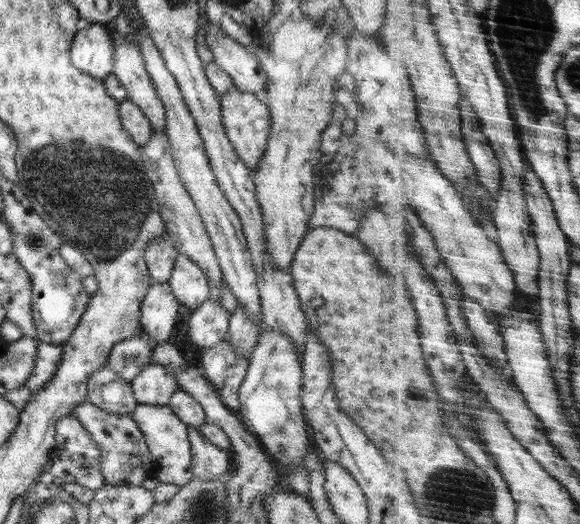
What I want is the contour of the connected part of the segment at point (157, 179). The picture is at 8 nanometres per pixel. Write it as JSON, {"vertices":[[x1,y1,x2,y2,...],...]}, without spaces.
{"vertices":[[154,130,148,145,142,146,141,149,142,163,145,165,146,175,155,191,155,198,158,202,160,218,166,228,168,243,176,248,178,254,181,253,189,257,206,274,209,299,219,299,223,273,202,219,176,169,167,136,162,131]]}

